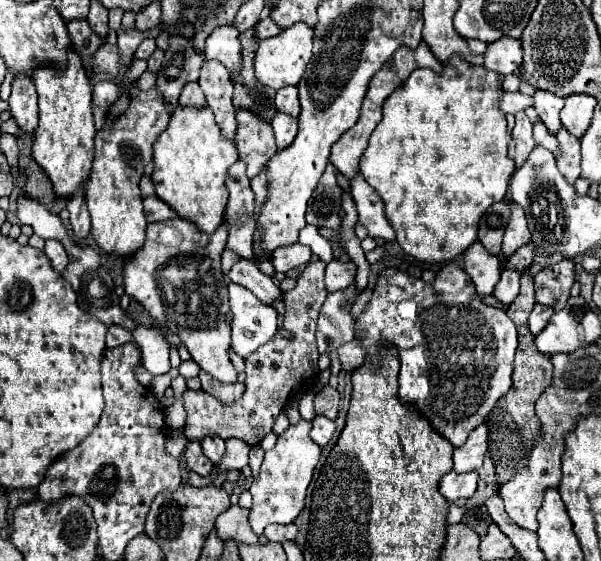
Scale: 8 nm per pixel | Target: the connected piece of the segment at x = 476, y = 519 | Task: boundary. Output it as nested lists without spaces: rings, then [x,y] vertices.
[[[484,506],[466,510],[466,514],[464,514],[464,518],[462,518],[462,524],[470,526],[478,536],[484,536],[484,534],[486,534],[486,528],[488,528],[490,522],[492,522],[492,518],[490,518],[490,514],[486,512]]]

